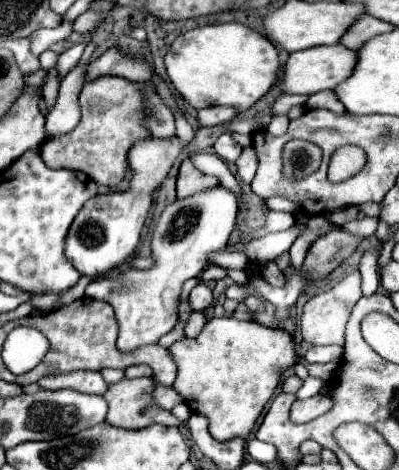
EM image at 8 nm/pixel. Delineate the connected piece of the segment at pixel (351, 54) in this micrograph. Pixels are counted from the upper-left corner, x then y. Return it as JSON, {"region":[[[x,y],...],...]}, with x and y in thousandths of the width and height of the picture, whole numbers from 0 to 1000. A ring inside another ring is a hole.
{"region":[[[855,94],[835,98],[789,98],[769,106],[734,111],[719,128],[714,157],[709,157],[709,196],[719,200],[789,200],[805,191],[830,191],[865,174],[875,157],[885,153],[885,140],[895,136],[895,111],[875,106]]]}

